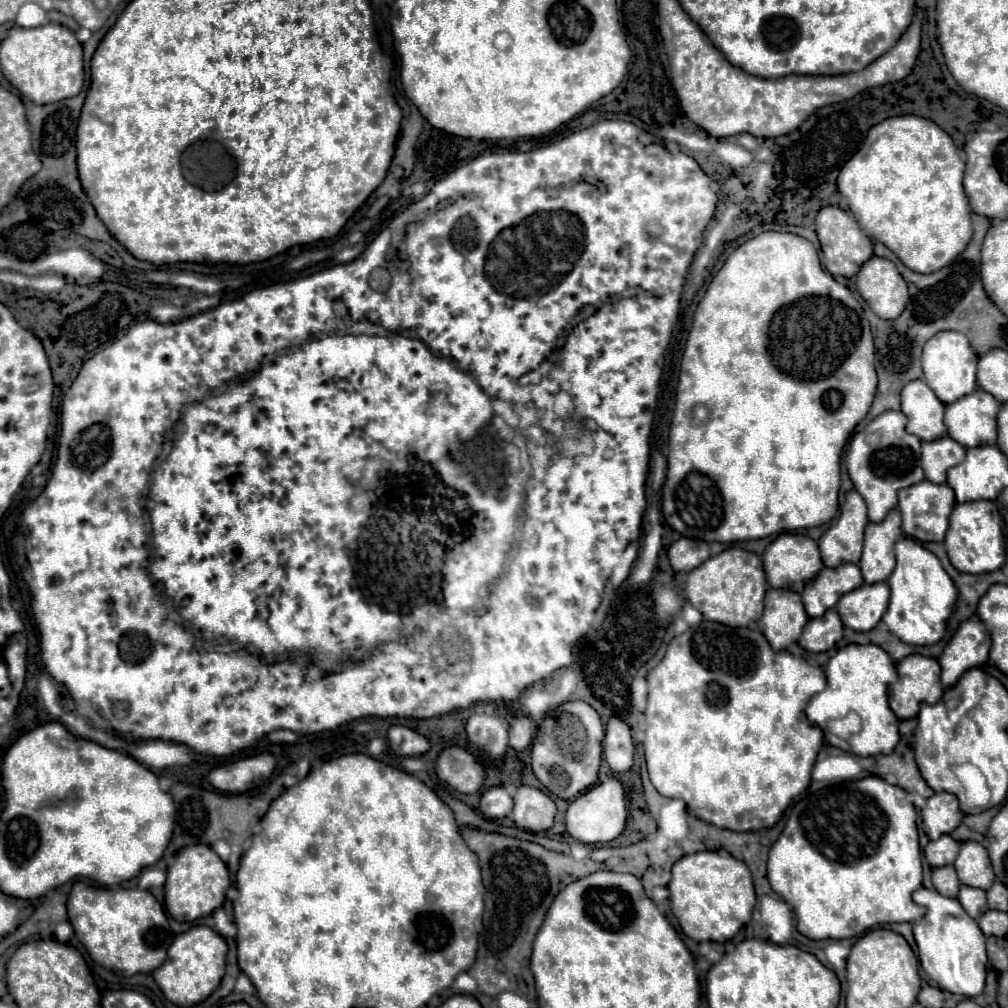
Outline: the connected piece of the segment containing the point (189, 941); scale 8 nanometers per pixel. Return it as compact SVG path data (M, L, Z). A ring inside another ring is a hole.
M196 925L186 933L174 937L168 949L168 961L164 961L158 969L154 969L154 979L168 1001L178 1007L190 1007L204 1001L218 985L224 975L226 965L226 941L222 935L212 931L206 925Z

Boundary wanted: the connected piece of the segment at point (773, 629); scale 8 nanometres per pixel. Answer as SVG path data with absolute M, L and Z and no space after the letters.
M768 589L764 597L762 633L774 651L782 651L796 643L808 621L802 599L790 589Z

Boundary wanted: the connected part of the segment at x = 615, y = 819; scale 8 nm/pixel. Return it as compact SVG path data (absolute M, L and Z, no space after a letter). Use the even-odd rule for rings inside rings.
M610 775L604 781L596 783L582 797L576 797L566 811L566 829L568 833L584 843L608 843L618 837L626 825L626 795L624 785L618 775Z

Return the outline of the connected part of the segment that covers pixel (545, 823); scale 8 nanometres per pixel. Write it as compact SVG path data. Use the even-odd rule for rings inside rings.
M522 785L514 795L512 819L518 827L530 831L546 831L552 827L556 817L554 801L540 789Z

